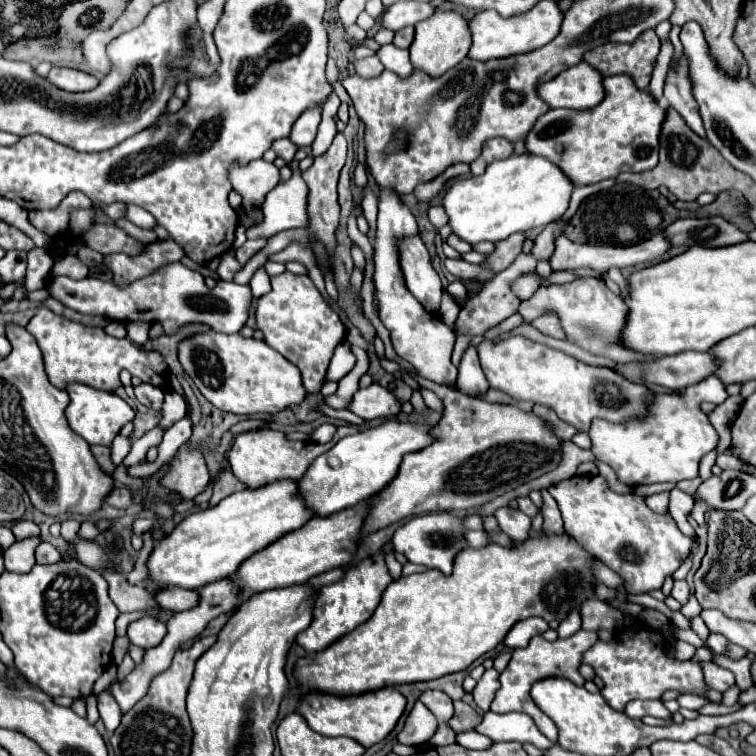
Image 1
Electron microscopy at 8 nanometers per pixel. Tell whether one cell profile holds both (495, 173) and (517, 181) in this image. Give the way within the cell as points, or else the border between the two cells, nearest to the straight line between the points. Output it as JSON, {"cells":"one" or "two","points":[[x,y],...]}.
{"cells":"one","points":[[504,181]]}

